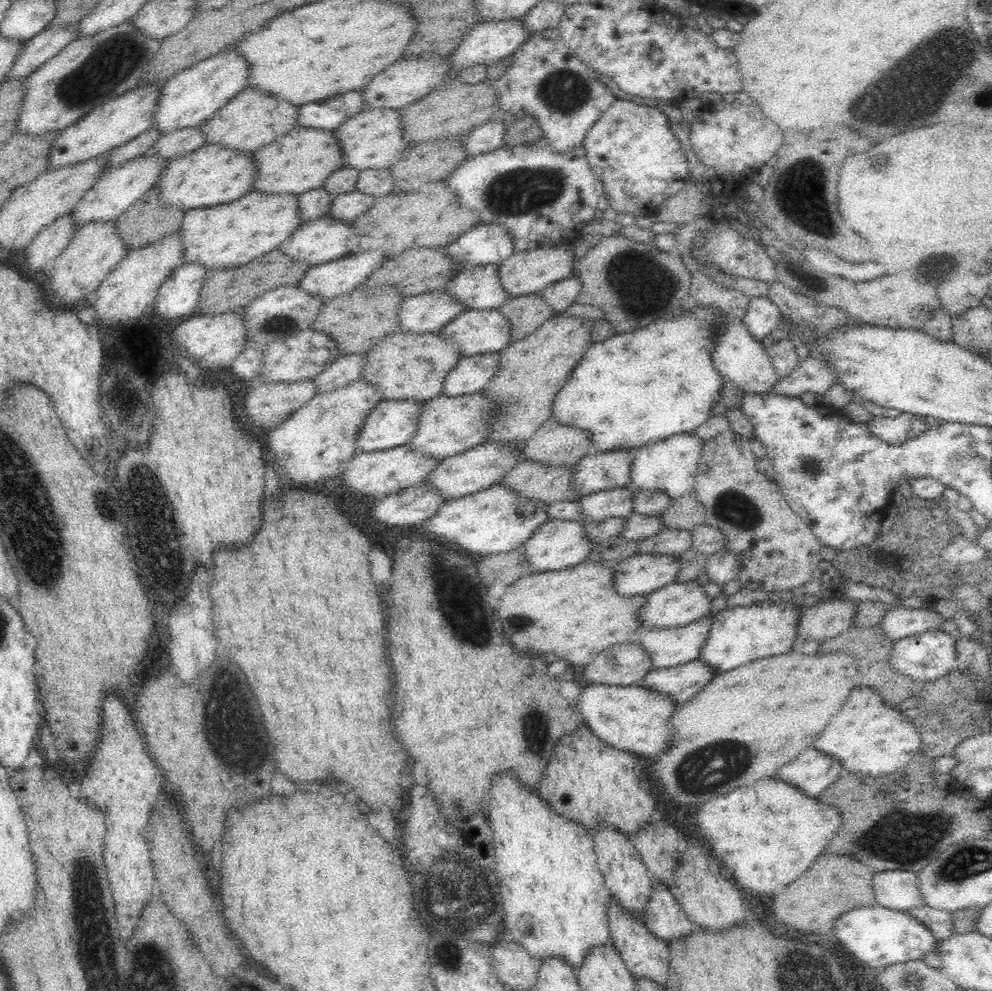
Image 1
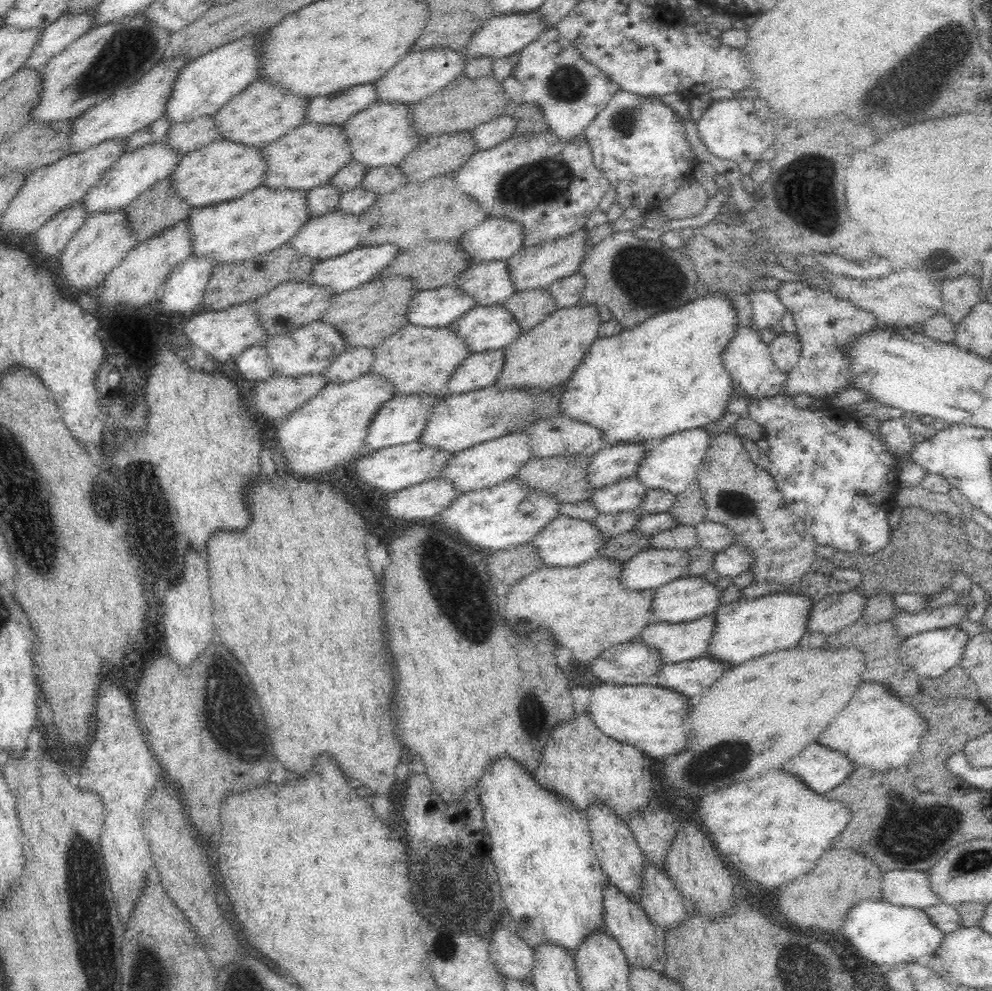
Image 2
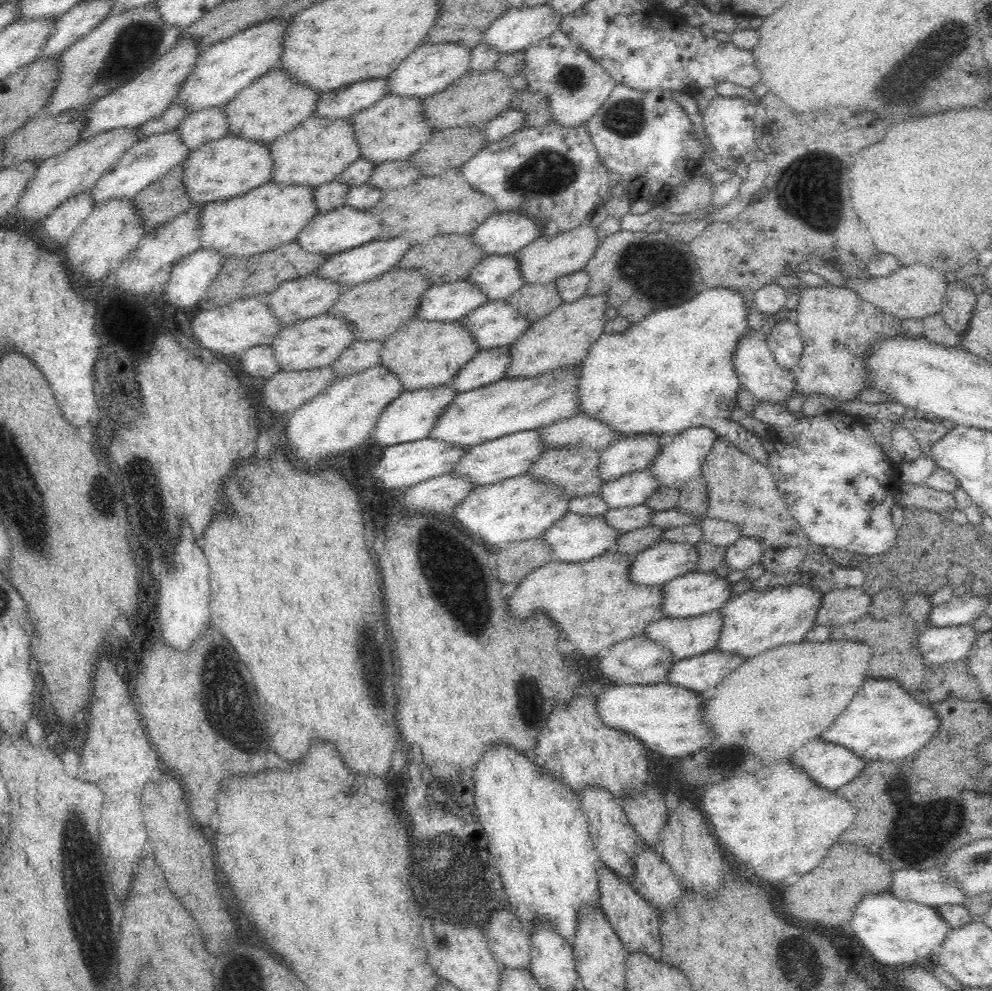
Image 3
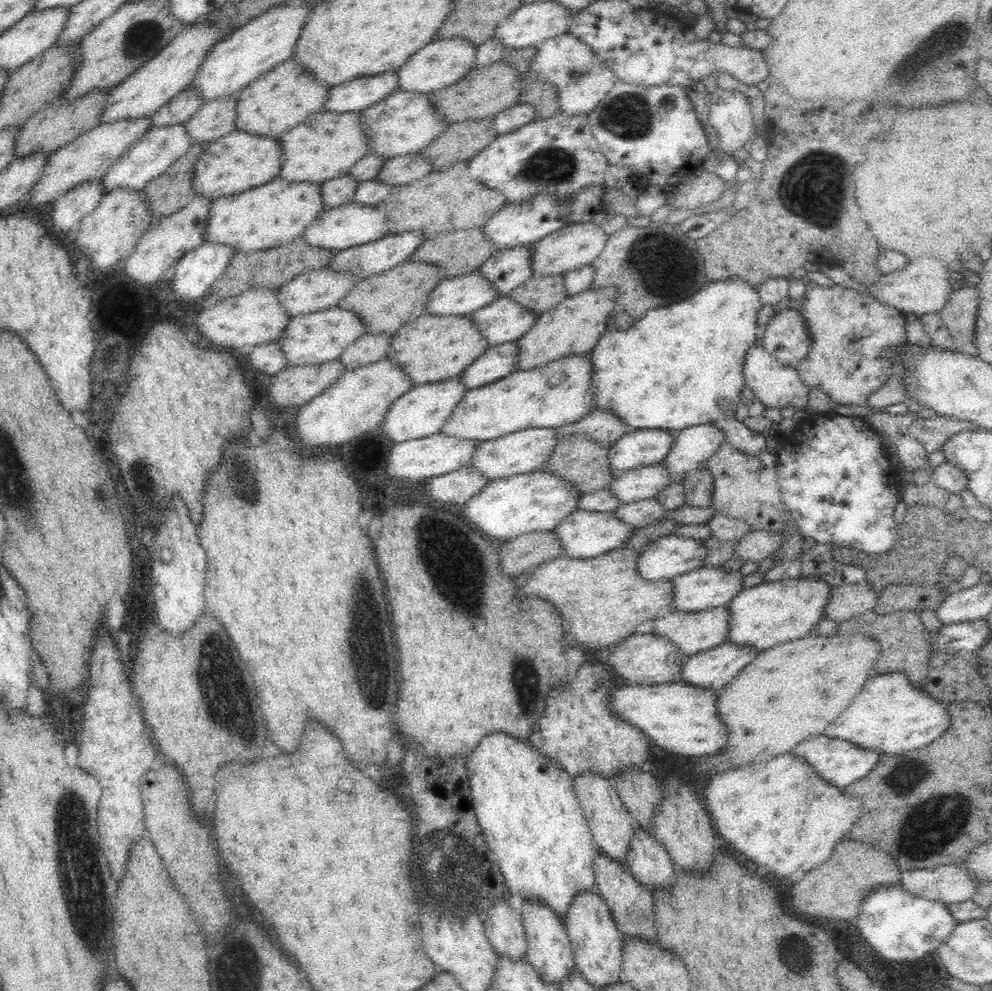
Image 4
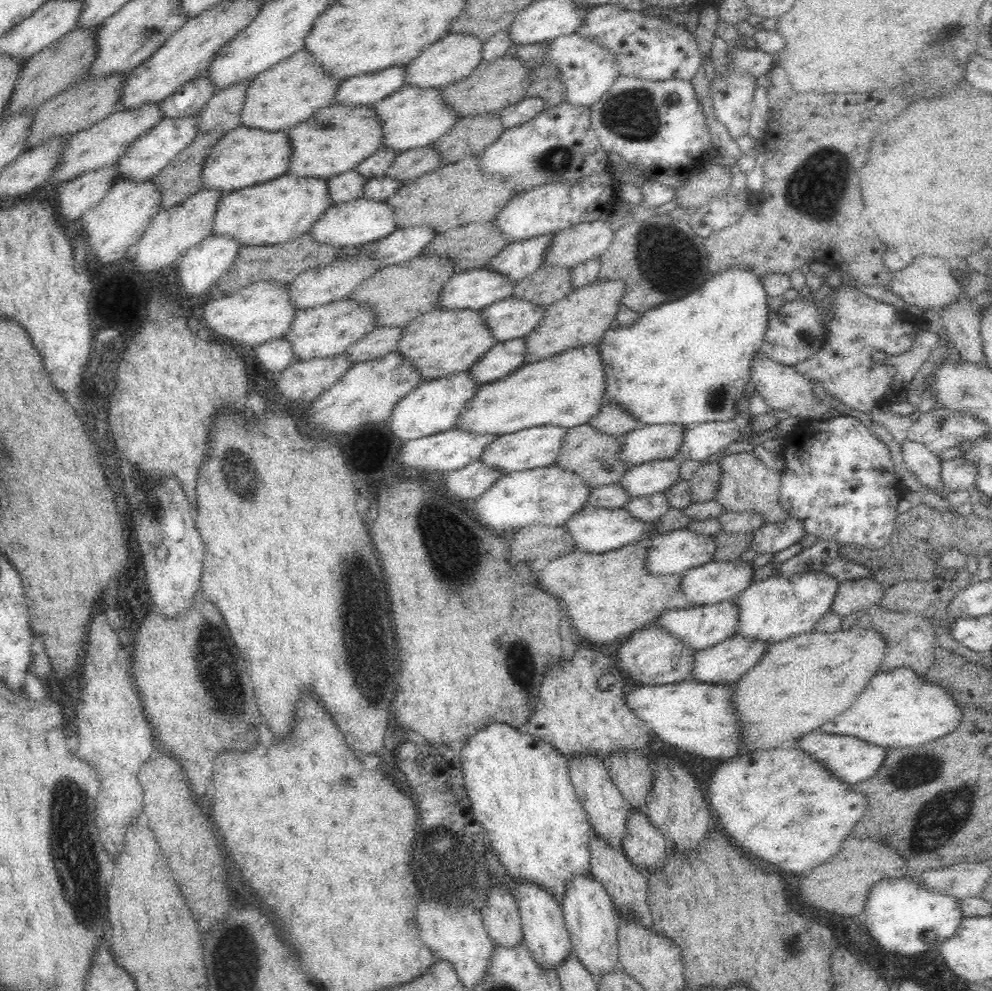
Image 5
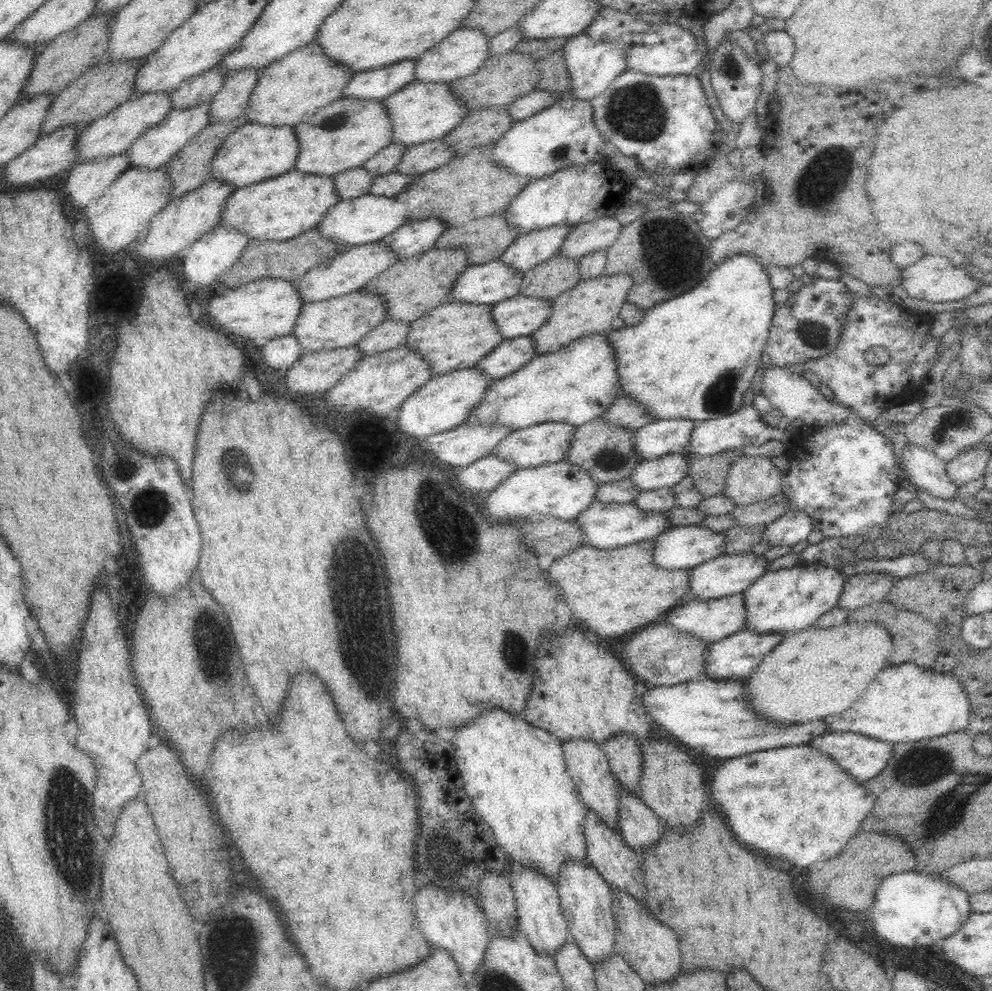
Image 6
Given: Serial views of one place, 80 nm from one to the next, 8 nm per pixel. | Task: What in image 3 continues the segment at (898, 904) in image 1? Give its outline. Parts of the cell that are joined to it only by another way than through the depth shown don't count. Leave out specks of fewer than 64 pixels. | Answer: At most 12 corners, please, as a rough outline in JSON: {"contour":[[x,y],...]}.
{"contour":[[938,867],[896,870],[887,892],[928,906],[960,905],[964,893]]}

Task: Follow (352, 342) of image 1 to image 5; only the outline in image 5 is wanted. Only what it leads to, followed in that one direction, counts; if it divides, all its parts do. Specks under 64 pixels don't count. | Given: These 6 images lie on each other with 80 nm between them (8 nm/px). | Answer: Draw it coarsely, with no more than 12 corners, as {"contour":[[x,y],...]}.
{"contour":[[448,257],[382,267],[346,299],[375,328],[404,328],[433,309],[455,275]]}

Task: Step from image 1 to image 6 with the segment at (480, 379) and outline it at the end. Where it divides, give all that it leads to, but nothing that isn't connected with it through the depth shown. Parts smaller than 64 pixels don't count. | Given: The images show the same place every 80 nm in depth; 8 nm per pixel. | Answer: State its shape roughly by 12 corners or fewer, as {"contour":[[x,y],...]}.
{"contour":[[530,337],[504,339],[475,366],[491,382],[535,357]]}

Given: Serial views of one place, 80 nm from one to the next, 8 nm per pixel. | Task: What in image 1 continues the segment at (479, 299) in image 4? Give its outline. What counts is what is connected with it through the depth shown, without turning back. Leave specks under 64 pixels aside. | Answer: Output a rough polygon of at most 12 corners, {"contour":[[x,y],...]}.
{"contour":[[442,290],[406,297],[398,332],[437,334],[468,310]]}

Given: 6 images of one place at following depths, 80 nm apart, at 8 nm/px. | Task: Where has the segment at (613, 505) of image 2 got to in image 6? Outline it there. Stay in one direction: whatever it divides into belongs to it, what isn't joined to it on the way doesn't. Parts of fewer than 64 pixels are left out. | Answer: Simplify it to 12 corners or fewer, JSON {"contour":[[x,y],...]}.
{"contour":[[682,455],[641,460],[630,473],[636,491],[678,484],[687,475]]}

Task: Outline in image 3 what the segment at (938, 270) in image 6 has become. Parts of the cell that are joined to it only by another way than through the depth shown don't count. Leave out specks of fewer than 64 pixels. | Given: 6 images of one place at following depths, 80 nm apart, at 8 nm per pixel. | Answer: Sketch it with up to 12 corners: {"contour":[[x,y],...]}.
{"contour":[[917,262],[840,287],[900,321],[940,313],[949,276]]}

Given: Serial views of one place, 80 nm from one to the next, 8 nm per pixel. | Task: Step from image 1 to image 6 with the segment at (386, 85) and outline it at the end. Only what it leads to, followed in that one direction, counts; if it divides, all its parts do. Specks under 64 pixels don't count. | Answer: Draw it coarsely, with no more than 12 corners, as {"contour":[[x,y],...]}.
{"contour":[[460,27],[415,59],[414,81],[450,83],[476,72],[489,38]]}

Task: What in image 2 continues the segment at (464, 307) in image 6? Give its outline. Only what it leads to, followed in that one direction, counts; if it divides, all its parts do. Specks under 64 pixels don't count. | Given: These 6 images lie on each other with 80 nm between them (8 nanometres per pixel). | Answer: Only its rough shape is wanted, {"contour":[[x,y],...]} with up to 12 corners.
{"contour":[[405,325],[368,373],[396,395],[448,395],[472,353],[448,327]]}

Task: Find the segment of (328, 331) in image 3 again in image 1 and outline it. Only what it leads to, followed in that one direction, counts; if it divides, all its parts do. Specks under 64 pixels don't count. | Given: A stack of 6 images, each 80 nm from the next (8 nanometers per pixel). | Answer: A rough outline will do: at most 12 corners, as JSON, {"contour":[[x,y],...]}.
{"contour":[[310,328],[263,347],[254,384],[313,380],[339,356]]}

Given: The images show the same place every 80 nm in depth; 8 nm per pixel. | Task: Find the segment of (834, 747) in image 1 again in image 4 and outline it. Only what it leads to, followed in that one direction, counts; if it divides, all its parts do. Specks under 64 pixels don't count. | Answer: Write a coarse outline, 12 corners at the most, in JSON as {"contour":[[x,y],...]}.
{"contour":[[872,674],[826,737],[881,755],[930,744],[943,702]]}

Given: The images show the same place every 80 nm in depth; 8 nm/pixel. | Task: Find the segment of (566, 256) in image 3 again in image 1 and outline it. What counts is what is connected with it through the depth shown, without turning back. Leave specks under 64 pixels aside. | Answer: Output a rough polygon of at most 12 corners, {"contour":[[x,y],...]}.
{"contour":[[570,245],[512,253],[498,265],[508,298],[571,276]]}

